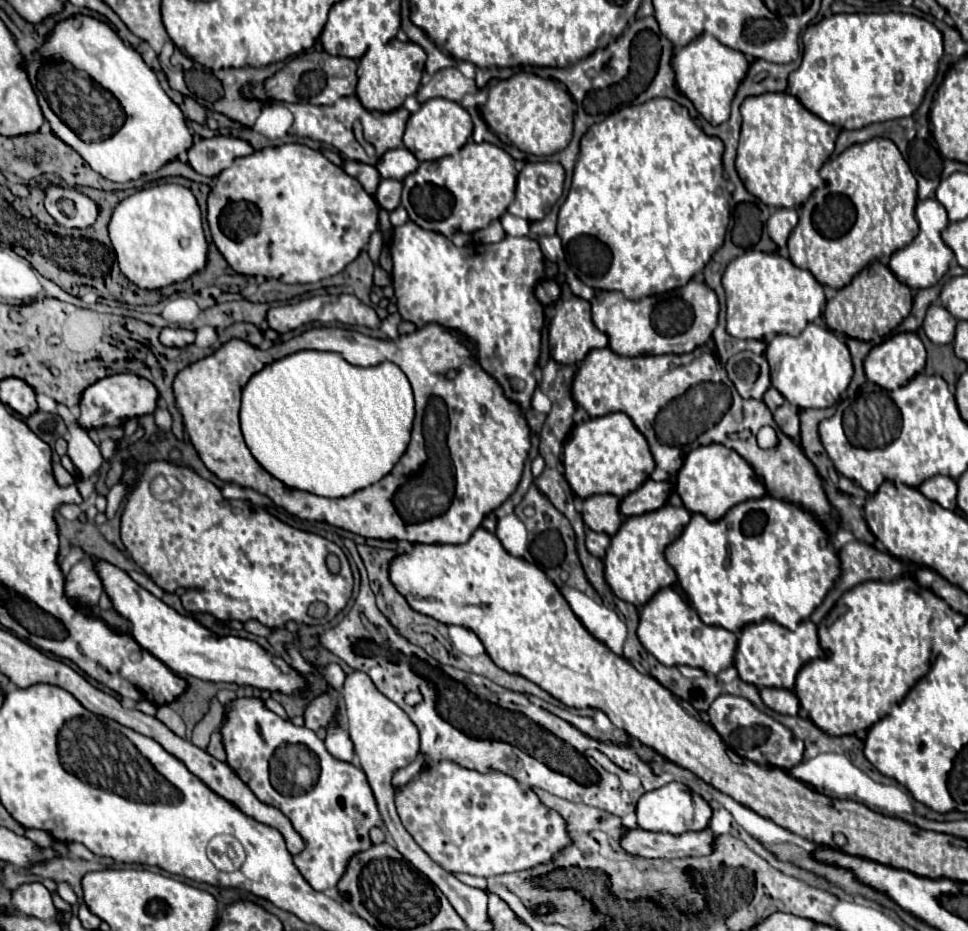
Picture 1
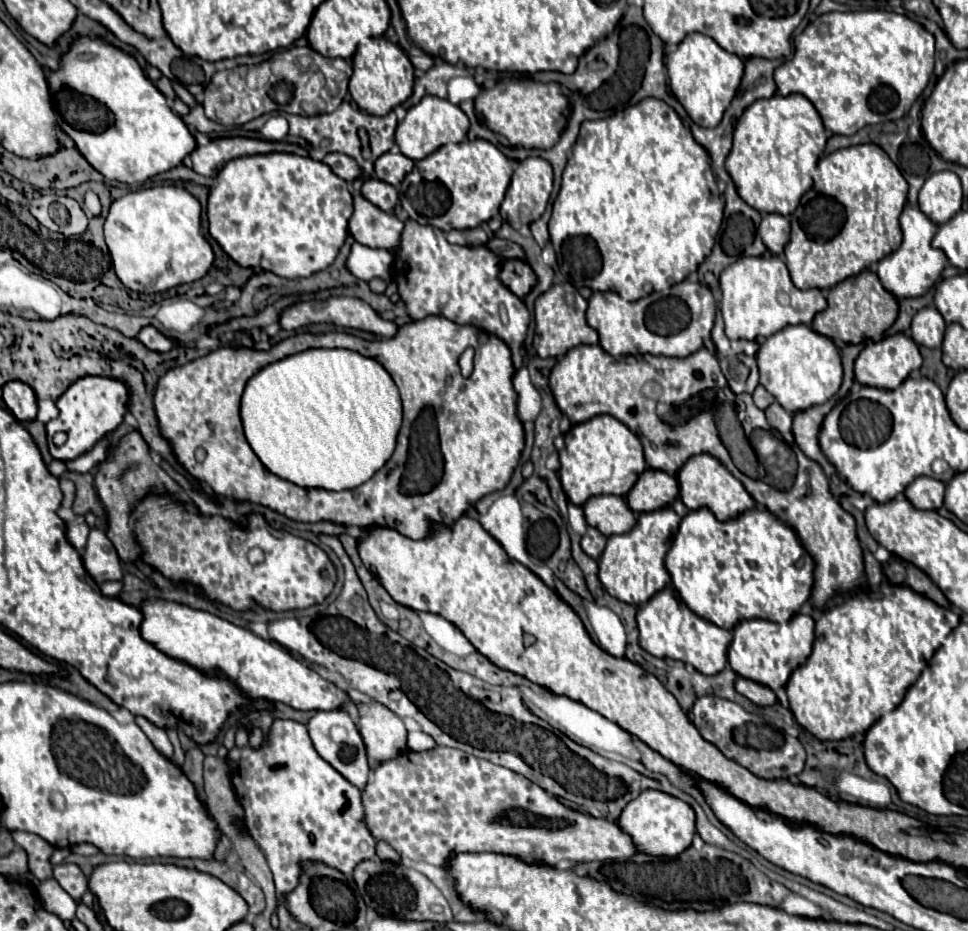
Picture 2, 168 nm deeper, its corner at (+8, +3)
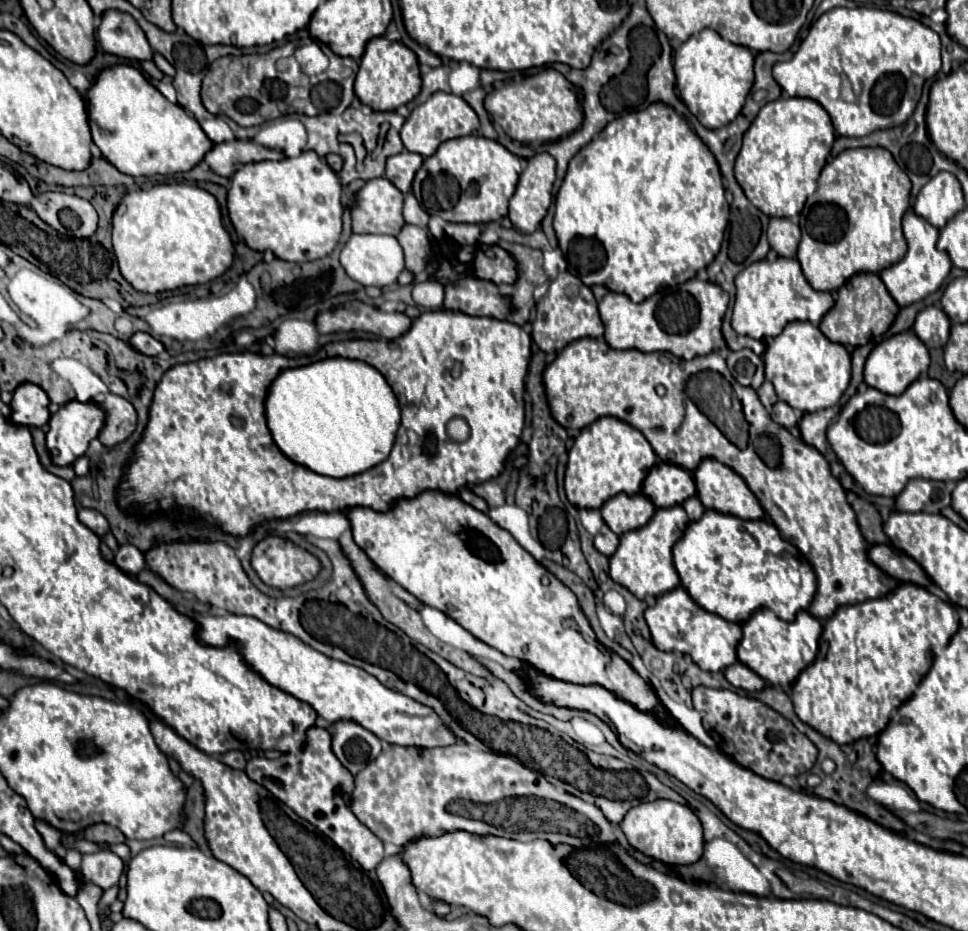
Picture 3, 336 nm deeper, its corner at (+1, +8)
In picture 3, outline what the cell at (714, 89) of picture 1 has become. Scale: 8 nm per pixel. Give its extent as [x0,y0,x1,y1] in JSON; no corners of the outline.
[673,29,753,129]

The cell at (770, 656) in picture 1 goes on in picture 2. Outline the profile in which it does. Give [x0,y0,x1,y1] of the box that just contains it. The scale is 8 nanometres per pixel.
[728,616,814,690]

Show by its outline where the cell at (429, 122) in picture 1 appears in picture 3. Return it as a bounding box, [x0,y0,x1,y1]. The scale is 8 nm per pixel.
[401,93,479,157]

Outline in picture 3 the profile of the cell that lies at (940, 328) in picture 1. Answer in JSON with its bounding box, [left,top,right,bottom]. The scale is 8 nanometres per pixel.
[913,305,951,347]

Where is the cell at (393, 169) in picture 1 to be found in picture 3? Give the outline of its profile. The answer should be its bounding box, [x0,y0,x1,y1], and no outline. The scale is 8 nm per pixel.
[385,149,423,193]

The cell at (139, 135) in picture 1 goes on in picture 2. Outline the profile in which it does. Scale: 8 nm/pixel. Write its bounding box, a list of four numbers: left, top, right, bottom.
[48,36,196,184]

